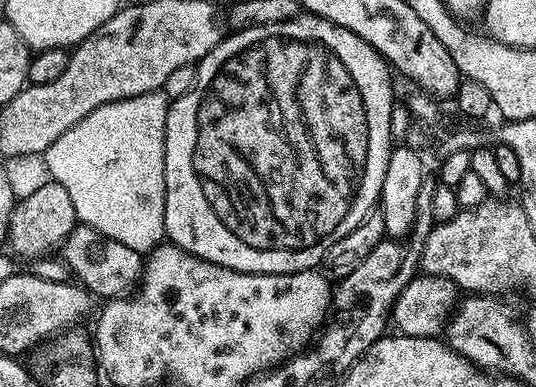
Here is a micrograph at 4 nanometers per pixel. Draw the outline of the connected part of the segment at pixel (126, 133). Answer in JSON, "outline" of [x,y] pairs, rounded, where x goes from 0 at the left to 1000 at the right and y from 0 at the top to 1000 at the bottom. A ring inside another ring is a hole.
{"outline":[[[308,240],[263,243],[222,264],[196,264],[181,274],[157,310],[119,341],[82,401],[91,457],[118,481],[134,517],[138,561],[155,587],[168,587],[192,618],[222,625],[254,654],[271,659],[306,615],[306,403],[310,401],[310,289],[313,253]]]}

